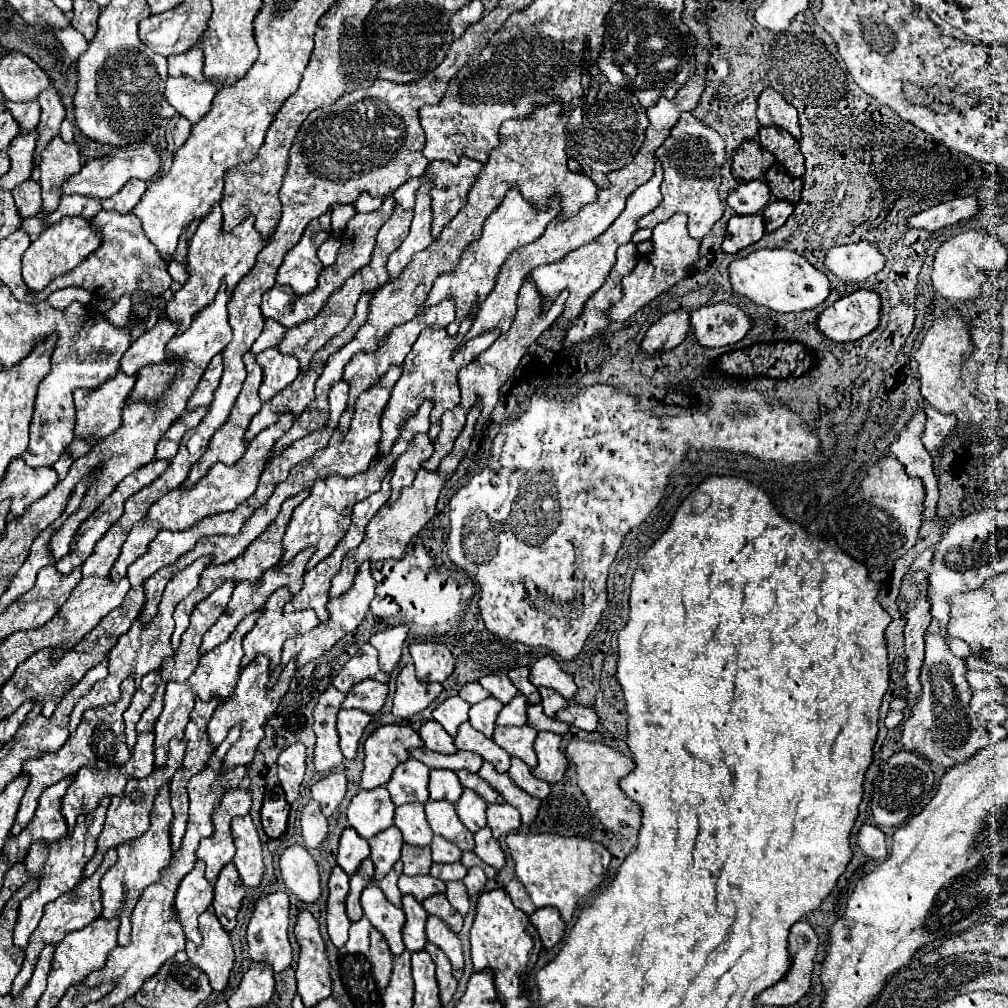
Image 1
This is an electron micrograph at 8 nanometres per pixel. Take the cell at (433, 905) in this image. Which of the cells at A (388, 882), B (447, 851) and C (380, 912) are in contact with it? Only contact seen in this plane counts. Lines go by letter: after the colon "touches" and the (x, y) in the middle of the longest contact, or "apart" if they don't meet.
A: apart
B: apart
C: apart

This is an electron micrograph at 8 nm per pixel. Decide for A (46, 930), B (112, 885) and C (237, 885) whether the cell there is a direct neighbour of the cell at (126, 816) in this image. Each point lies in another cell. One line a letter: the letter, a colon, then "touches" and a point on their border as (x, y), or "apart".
A: touches (101, 862)
B: touches (149, 817)
C: apart

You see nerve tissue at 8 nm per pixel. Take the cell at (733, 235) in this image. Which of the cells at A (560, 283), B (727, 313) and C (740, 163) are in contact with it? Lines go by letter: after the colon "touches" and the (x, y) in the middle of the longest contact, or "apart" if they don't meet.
A: apart
B: apart
C: apart

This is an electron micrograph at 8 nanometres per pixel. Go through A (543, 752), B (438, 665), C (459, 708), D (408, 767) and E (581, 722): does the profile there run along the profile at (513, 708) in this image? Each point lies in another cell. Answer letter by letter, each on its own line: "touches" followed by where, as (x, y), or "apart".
A: apart
B: apart
C: apart
D: apart
E: apart

